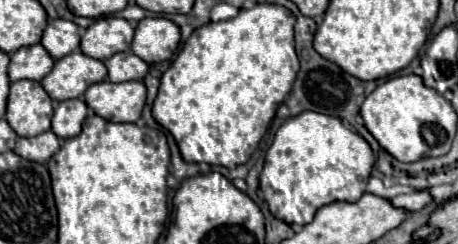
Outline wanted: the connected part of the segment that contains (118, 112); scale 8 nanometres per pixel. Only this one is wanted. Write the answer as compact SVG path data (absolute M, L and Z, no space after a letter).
M102 81L86 89L84 101L96 115L112 123L136 123L146 103L146 87L142 81L112 83Z

